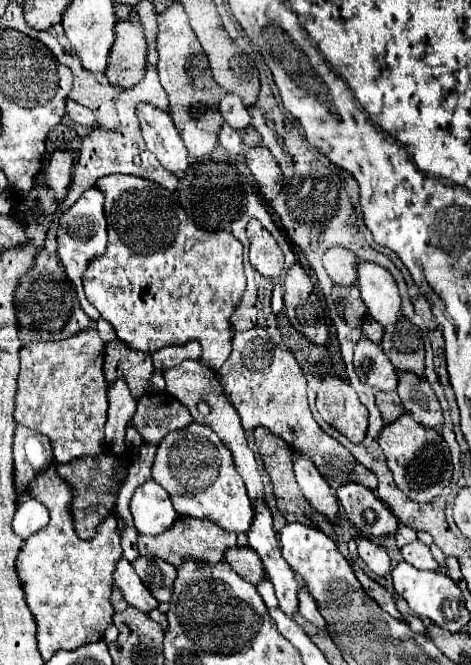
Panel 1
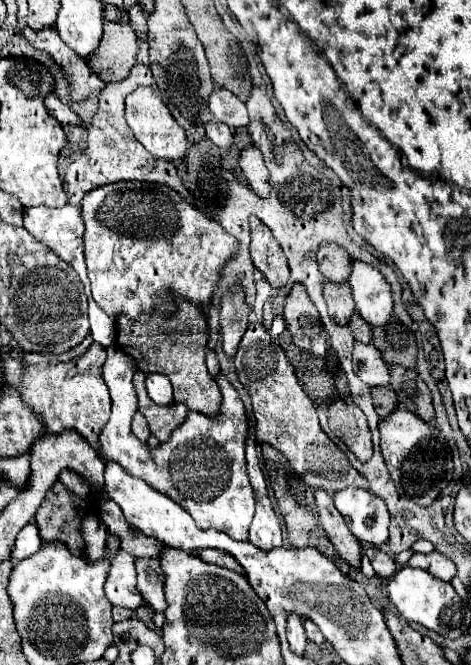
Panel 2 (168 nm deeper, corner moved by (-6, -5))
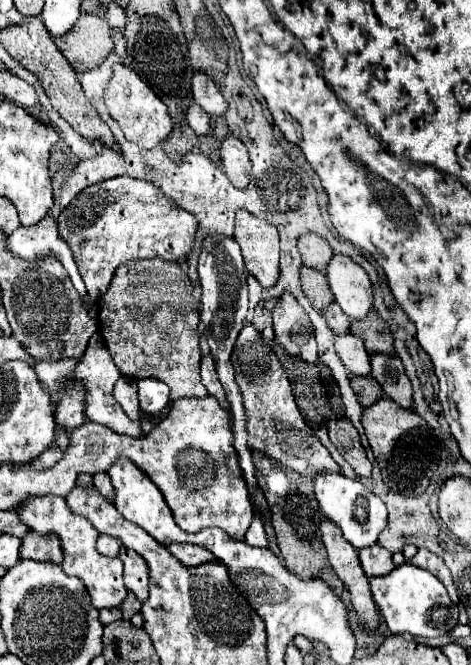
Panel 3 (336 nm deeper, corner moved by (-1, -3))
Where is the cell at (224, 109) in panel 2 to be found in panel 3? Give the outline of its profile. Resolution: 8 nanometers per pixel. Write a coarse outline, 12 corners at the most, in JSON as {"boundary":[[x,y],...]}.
{"boundary":[[194,72],[190,92],[210,116],[224,116],[226,100],[212,78]]}

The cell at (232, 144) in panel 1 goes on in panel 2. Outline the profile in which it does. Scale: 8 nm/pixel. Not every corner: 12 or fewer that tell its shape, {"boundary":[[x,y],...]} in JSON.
{"boundary":[[207,124],[207,138],[221,150],[235,144],[233,130],[227,124]]}

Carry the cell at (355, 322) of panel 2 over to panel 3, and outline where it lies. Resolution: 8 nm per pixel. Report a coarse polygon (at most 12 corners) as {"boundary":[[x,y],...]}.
{"boundary":[[330,302],[322,316],[334,334],[350,332],[350,318],[336,302]]}

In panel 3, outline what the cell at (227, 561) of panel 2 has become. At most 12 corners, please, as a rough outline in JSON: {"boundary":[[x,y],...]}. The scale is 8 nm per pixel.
{"boundary":[[168,544],[166,550],[184,566],[212,562],[214,556],[200,546]]}

